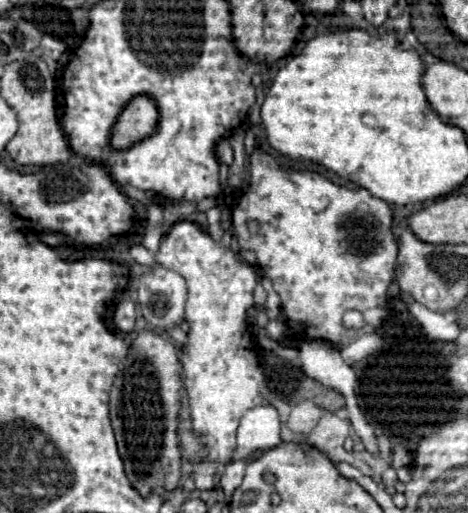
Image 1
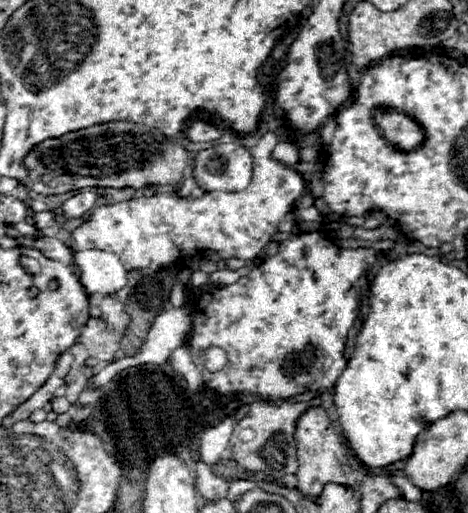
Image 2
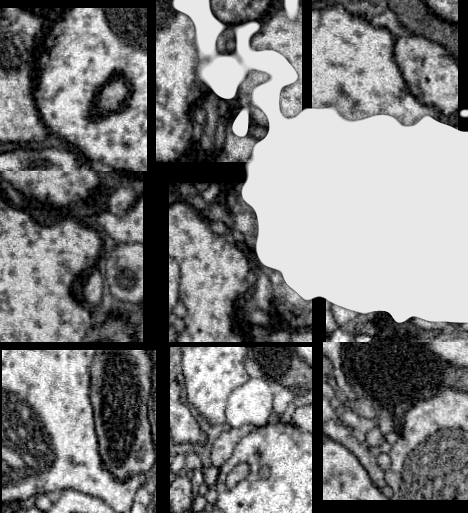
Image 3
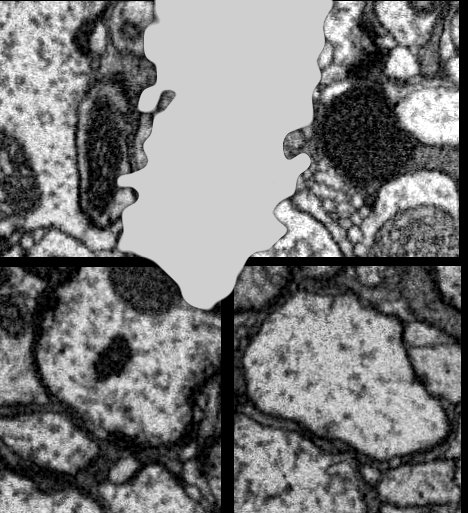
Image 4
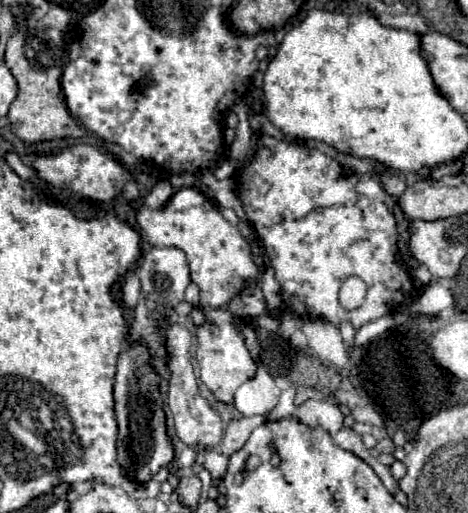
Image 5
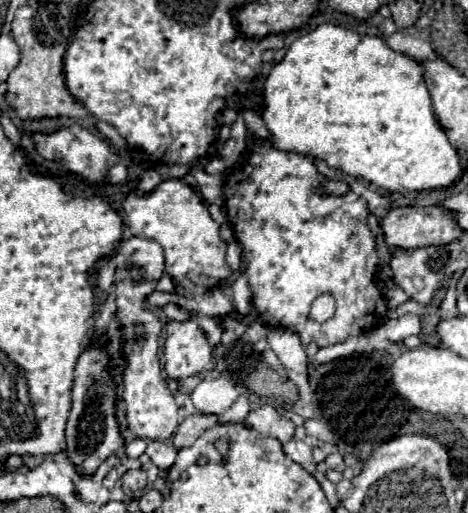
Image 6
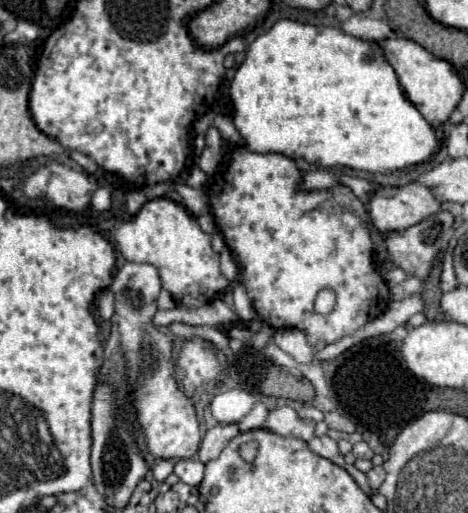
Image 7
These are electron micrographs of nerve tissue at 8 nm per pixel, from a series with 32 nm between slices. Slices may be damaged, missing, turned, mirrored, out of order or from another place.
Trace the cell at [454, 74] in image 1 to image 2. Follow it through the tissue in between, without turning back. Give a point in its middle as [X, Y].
[440, 452]

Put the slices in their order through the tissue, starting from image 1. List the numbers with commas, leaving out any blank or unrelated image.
1, 2, 3, 4, 5, 6, 7

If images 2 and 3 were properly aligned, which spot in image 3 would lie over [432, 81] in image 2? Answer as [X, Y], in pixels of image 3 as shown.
[65, 61]

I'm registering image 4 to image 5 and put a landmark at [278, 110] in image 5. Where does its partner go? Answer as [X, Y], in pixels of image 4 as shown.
[255, 389]

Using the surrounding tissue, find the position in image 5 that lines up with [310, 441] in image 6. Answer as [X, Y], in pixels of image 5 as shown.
[358, 426]

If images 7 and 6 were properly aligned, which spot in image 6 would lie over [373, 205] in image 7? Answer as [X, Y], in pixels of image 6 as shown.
[386, 221]

